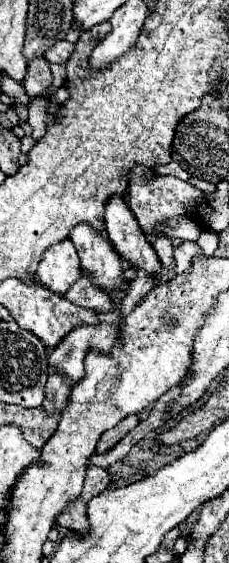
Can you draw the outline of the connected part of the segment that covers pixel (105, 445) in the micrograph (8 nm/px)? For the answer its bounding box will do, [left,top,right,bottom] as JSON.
[97,413,139,453]

